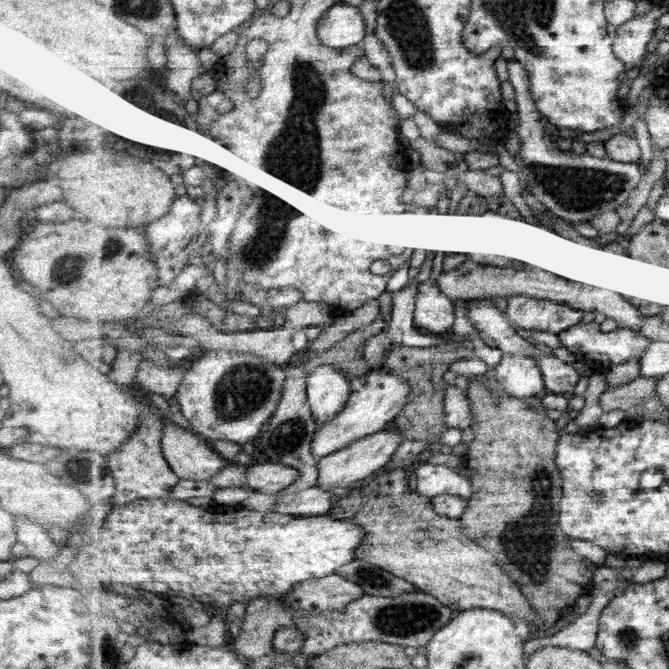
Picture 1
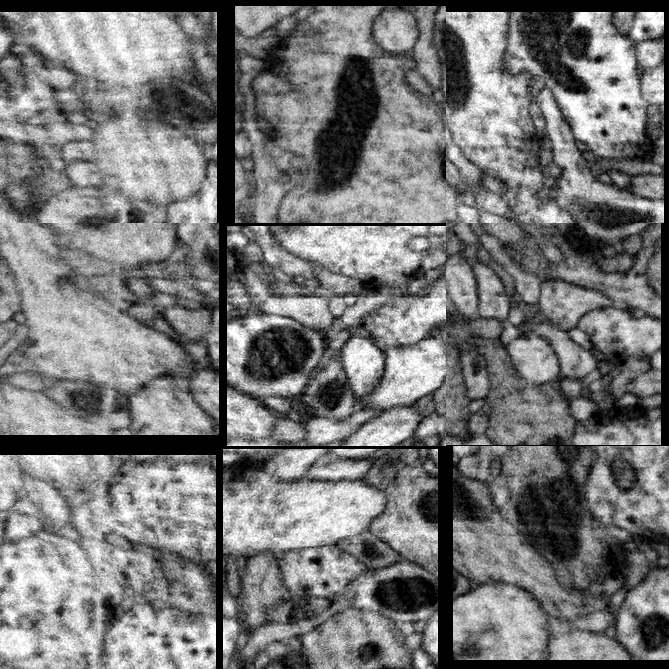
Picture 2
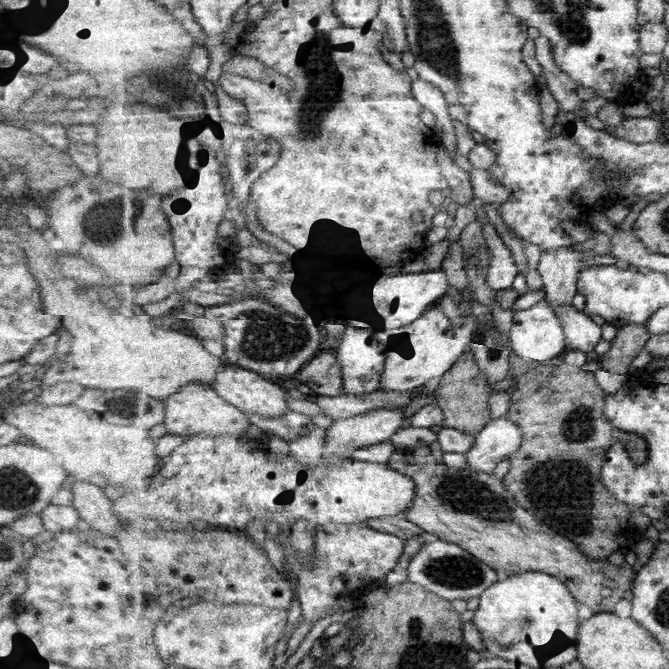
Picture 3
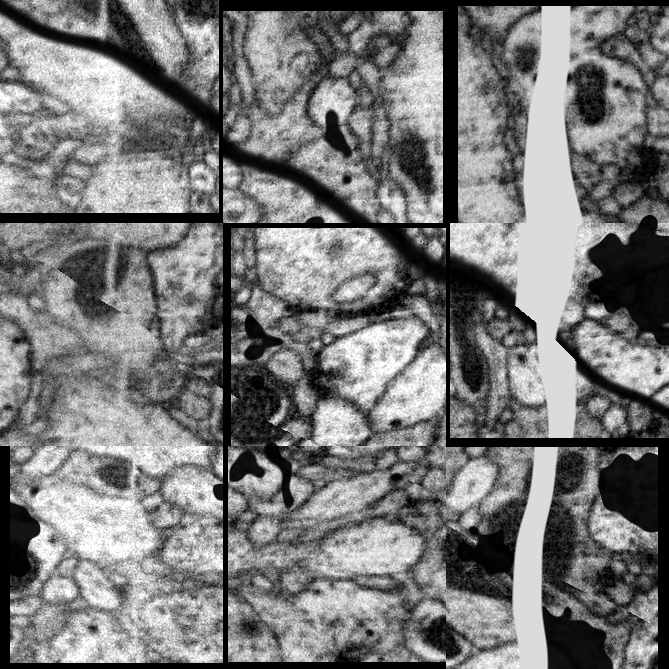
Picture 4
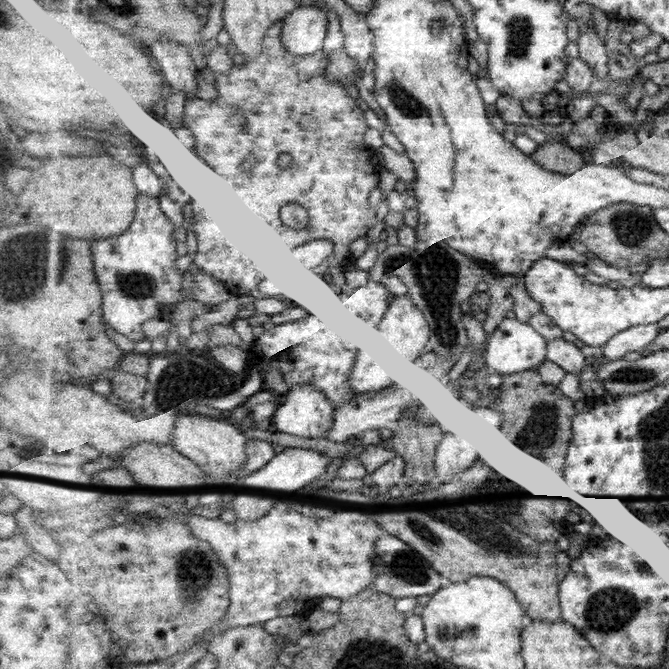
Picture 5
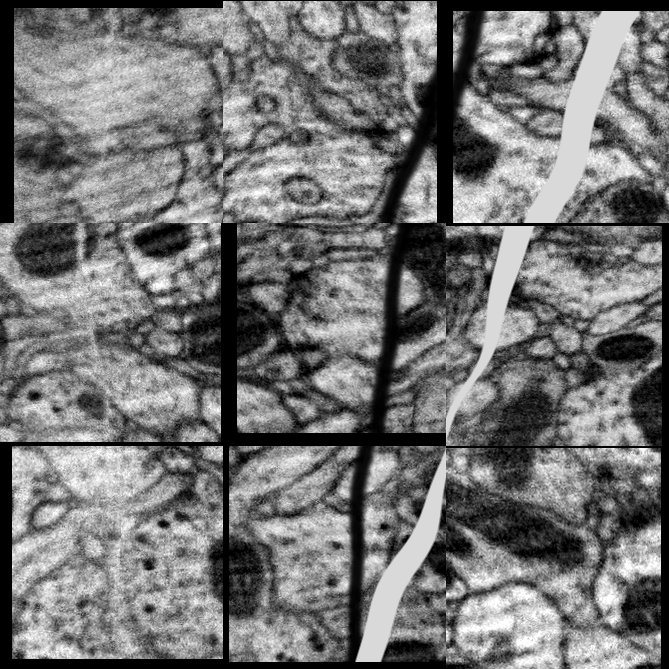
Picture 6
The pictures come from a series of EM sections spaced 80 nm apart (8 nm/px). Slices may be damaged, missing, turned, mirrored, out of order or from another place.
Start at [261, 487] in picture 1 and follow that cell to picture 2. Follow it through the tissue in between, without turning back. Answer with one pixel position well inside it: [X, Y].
[320, 431]

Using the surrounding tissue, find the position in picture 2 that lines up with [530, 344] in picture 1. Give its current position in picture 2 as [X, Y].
[554, 327]

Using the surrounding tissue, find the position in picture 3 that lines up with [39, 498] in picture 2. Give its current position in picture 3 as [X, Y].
[77, 492]

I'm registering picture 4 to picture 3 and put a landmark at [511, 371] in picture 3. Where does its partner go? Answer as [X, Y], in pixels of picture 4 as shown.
[494, 407]

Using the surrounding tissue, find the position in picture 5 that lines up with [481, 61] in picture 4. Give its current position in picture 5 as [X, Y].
[436, 1]

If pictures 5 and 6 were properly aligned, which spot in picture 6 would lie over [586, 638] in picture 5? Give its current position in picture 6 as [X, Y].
[627, 635]

